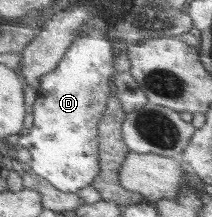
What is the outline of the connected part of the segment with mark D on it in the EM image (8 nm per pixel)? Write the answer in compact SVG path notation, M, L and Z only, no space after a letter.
M90 28L82 33L80 39L73 41L57 68L40 80L40 88L30 111L29 127L21 135L21 143L31 154L27 169L45 178L58 190L76 193L90 185L100 172L96 126L102 118L108 96L111 96L108 84L113 82L116 74L116 70L112 68L115 58L110 40L102 32L98 32L98 29Z

